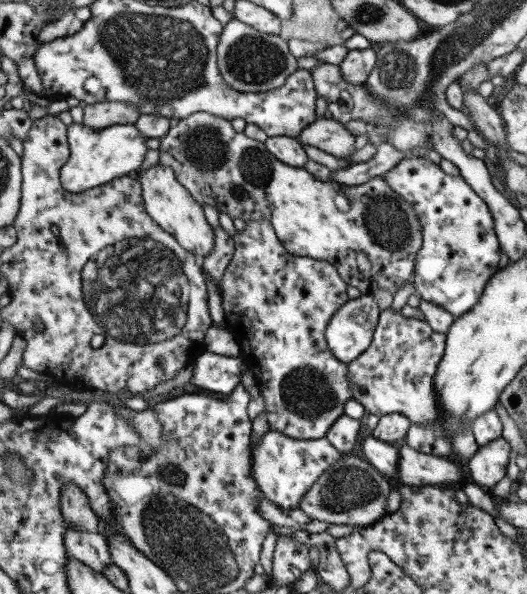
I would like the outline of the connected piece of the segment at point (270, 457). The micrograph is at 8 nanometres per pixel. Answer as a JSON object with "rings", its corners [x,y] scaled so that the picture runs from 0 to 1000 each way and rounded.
{"rings":[[[512,722],[491,739],[491,746],[472,746],[472,788],[482,813],[497,828],[497,838],[541,859],[565,854],[571,838],[603,803],[628,781],[643,776],[645,763],[624,746],[617,736],[598,741],[560,739]]]}

